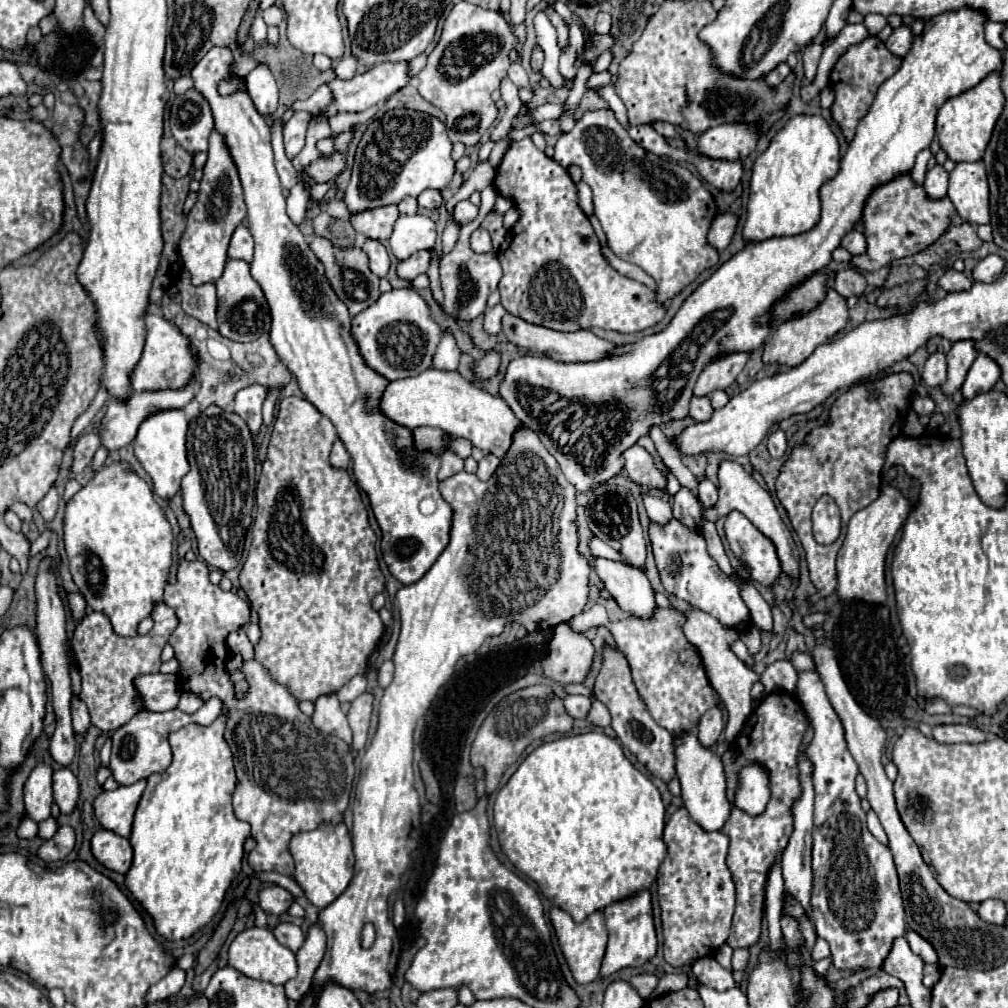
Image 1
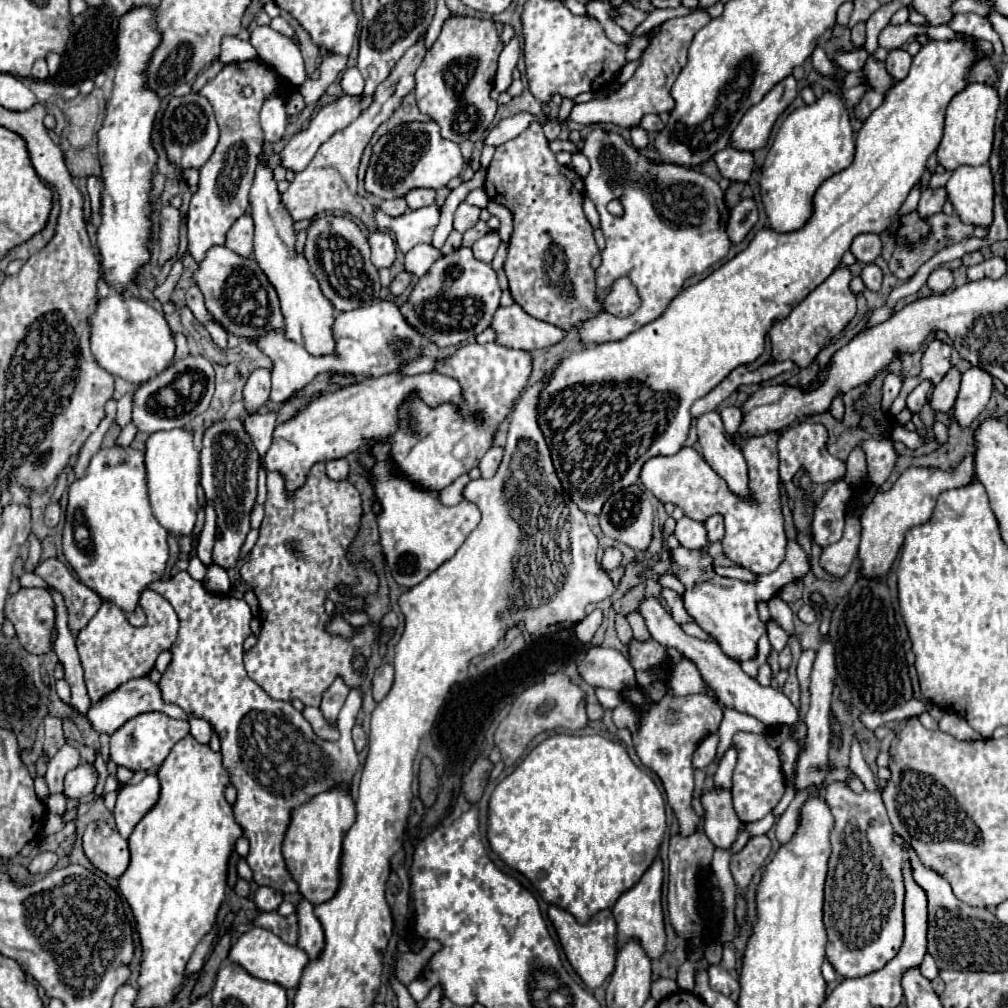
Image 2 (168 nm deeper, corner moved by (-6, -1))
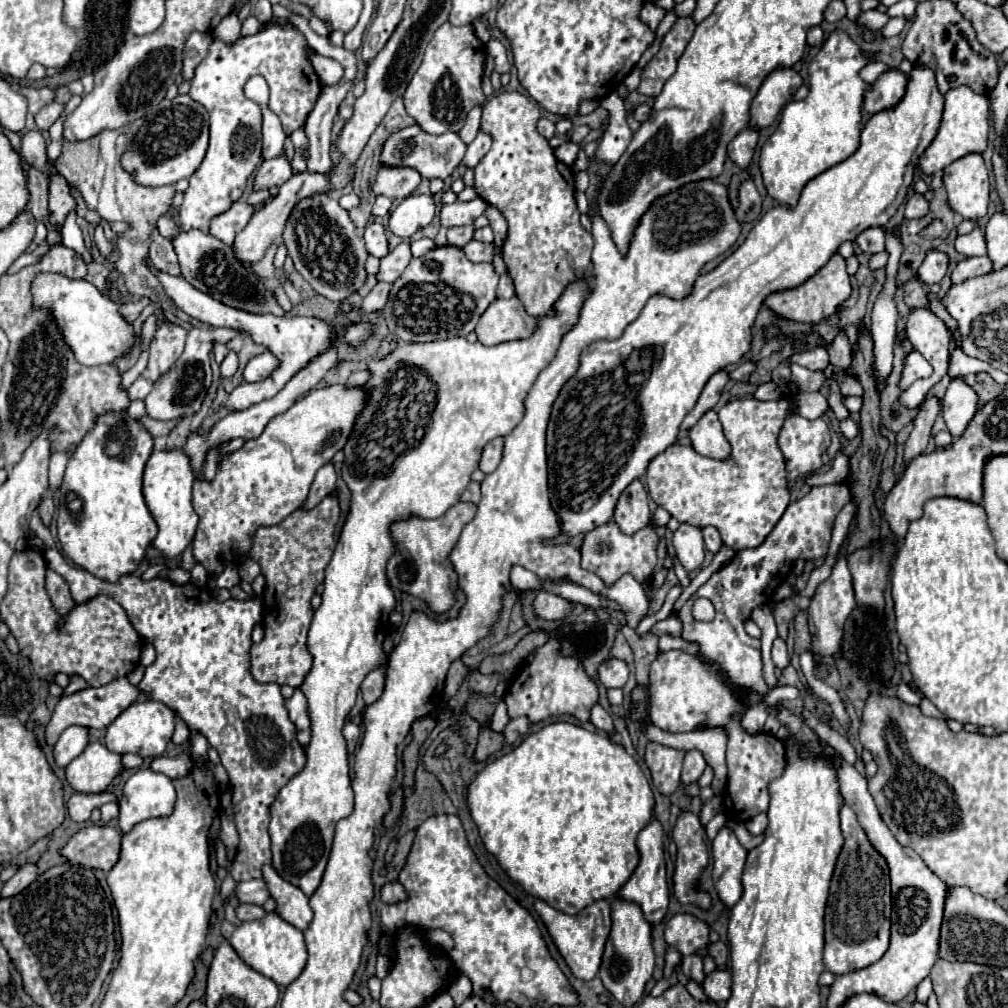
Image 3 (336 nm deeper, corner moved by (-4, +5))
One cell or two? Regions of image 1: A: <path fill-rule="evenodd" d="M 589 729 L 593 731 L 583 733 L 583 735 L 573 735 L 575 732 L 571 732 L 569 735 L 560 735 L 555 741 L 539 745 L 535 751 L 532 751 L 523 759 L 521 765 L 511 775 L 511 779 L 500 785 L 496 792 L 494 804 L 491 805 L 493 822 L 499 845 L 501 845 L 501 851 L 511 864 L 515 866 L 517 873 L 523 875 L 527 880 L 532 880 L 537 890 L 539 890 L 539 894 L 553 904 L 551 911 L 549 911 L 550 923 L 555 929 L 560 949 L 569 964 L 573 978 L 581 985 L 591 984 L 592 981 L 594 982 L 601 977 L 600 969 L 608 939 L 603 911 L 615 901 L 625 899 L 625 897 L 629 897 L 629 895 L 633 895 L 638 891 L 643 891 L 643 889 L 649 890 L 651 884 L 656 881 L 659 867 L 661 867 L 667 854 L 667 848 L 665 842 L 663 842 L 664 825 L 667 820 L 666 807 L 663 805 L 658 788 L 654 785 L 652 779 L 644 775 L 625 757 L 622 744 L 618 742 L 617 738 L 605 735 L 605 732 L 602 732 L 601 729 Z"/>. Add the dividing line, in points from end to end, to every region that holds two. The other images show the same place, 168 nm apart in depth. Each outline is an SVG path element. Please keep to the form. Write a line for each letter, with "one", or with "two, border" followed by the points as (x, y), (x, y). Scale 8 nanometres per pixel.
A: two, border (553, 906), (562, 908), (577, 922), (580, 922), (595, 910), (602, 911)

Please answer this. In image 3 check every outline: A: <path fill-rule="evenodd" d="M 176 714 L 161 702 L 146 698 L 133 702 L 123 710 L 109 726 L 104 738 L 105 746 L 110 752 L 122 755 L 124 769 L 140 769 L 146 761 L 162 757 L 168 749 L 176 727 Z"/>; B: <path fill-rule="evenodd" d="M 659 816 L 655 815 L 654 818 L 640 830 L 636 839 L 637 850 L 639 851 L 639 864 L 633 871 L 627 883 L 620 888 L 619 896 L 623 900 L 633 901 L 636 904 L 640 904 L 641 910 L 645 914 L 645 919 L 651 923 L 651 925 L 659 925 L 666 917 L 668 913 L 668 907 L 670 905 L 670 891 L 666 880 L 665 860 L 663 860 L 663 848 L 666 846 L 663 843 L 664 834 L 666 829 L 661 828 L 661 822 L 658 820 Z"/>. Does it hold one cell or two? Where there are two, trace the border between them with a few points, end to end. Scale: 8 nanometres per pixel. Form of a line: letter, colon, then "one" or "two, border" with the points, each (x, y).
A: two, border (122, 755), (128, 752), (138, 753), (146, 760)
B: one

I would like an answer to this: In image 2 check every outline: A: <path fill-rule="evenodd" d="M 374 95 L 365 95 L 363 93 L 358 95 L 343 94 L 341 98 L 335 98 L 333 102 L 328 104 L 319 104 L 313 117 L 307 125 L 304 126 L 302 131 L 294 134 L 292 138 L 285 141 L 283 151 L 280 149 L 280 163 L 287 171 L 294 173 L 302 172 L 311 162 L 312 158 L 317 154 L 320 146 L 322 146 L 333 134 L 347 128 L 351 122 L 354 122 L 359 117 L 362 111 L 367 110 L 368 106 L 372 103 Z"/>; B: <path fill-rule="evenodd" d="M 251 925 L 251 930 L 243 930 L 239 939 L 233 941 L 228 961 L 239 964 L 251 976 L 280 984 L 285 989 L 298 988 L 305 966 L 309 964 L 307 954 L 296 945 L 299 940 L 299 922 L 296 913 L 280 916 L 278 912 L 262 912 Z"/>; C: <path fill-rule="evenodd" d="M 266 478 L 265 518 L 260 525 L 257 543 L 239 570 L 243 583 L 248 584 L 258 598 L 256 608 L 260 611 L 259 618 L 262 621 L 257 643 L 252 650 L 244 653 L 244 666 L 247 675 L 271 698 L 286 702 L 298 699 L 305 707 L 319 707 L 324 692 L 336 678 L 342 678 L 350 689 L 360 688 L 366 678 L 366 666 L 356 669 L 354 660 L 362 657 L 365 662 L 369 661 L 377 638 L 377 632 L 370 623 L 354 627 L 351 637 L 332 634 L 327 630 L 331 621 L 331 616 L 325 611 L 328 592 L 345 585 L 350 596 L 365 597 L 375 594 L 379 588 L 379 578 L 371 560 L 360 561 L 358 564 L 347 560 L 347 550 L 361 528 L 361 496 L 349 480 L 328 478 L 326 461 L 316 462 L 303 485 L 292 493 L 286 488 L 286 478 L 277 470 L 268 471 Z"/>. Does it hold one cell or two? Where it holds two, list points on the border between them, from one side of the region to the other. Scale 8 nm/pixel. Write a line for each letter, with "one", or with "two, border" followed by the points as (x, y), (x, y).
A: one
B: two, border (253, 925), (256, 924), (270, 929), (284, 941), (295, 946)
C: one

